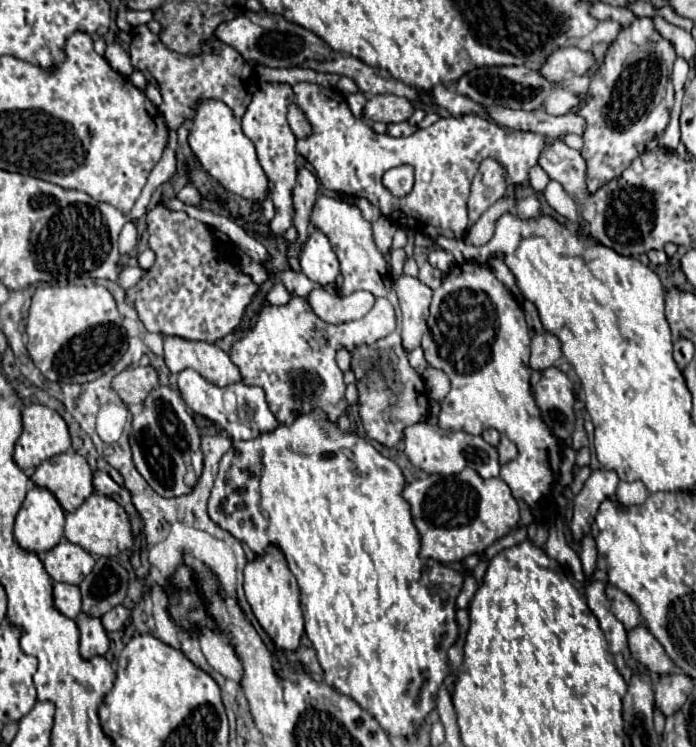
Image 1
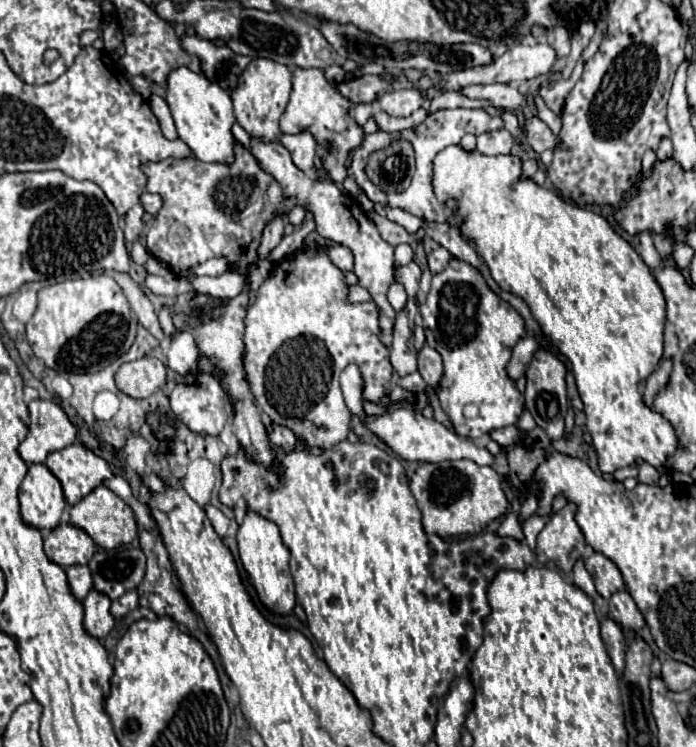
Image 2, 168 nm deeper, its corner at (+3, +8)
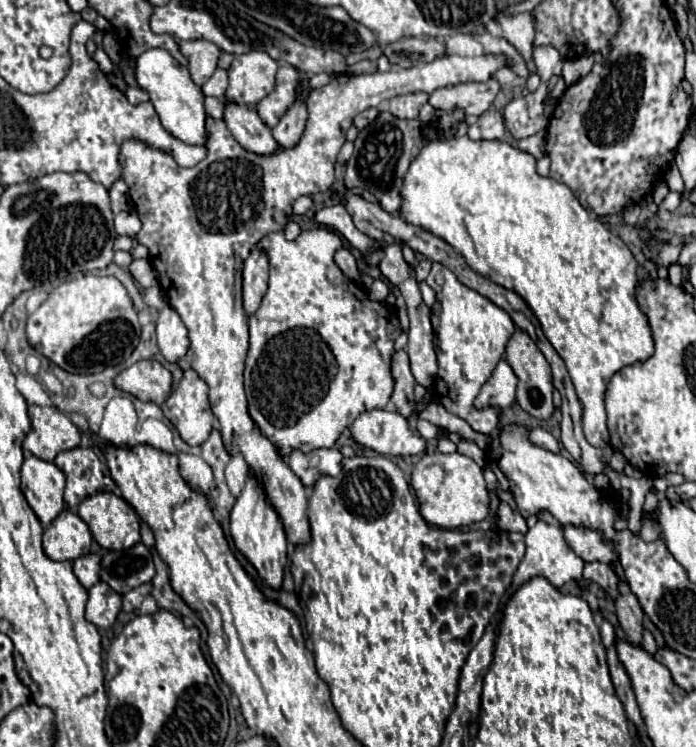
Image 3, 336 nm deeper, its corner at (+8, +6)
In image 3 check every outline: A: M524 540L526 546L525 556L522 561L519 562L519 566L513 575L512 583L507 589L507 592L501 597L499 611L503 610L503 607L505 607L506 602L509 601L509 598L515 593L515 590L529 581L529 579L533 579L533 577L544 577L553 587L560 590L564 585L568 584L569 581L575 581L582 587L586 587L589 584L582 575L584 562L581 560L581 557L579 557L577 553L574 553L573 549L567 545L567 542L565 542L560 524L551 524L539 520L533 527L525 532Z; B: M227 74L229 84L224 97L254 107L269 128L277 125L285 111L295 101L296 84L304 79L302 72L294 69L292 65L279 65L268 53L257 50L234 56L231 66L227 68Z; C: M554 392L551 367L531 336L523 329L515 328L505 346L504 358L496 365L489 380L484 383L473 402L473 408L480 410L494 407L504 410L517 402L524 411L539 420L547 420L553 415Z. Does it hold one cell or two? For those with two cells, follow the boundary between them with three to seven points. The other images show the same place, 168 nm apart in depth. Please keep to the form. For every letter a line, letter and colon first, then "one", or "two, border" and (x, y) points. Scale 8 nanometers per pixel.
A: one
B: two, border (279, 65), (274, 76), (272, 90), (253, 106)
C: two, border (504, 357), (517, 379), (515, 386), (516, 401)

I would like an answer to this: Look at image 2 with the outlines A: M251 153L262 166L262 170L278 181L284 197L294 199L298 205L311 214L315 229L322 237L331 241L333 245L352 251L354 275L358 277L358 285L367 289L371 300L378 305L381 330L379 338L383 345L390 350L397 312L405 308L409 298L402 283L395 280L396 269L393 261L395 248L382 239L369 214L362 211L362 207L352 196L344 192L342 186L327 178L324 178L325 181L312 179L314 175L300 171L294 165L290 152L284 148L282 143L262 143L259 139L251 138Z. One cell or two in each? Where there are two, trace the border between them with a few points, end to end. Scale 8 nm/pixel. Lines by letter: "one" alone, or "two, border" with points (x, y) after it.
A: two, border (395, 280), (388, 287), (386, 296), (387, 301), (396, 312)

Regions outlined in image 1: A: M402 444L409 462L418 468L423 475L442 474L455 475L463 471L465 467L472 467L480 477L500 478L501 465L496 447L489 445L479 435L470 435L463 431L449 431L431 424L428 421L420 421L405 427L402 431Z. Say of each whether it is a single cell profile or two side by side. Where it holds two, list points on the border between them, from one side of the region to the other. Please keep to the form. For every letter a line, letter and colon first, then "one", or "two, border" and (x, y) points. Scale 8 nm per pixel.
A: one

